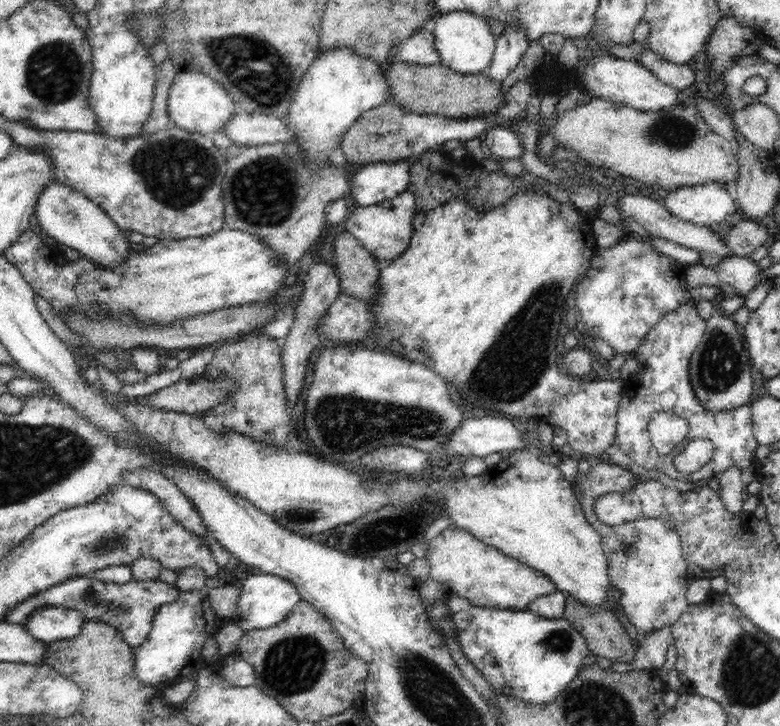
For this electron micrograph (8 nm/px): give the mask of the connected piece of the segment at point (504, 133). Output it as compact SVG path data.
M511 126L492 127L482 140L487 154L494 159L521 158L524 152L517 130Z

